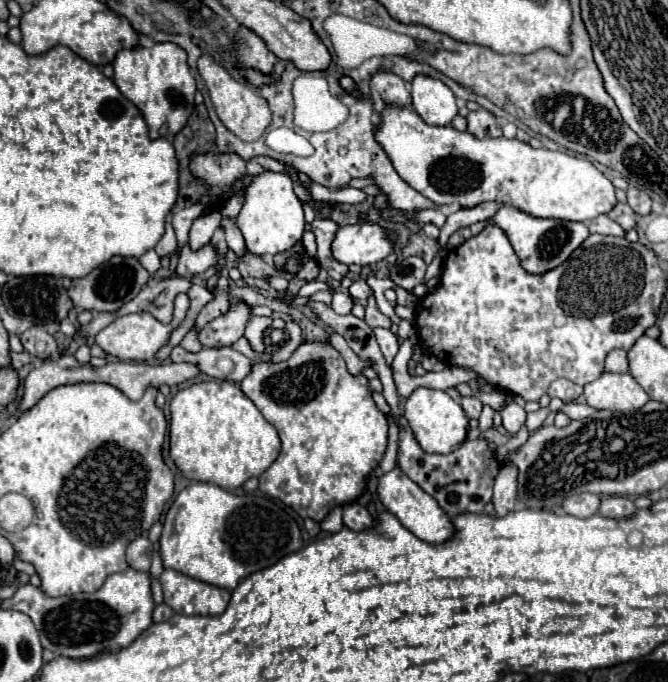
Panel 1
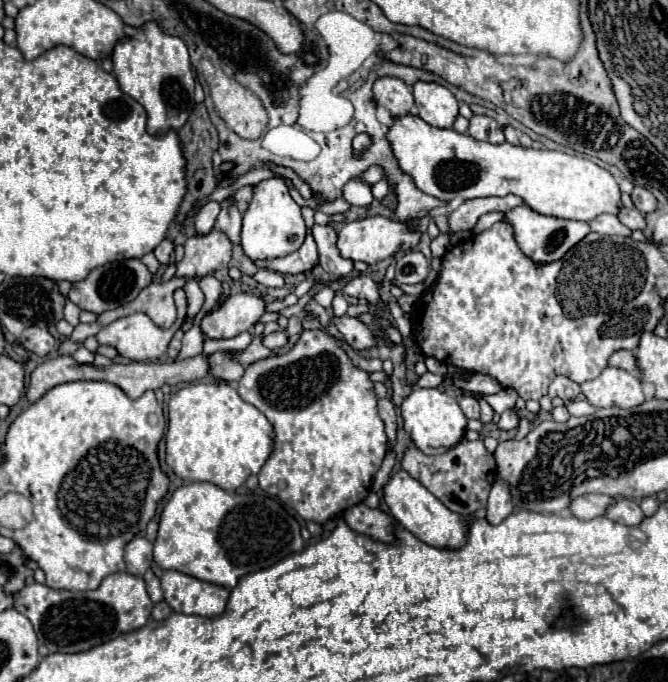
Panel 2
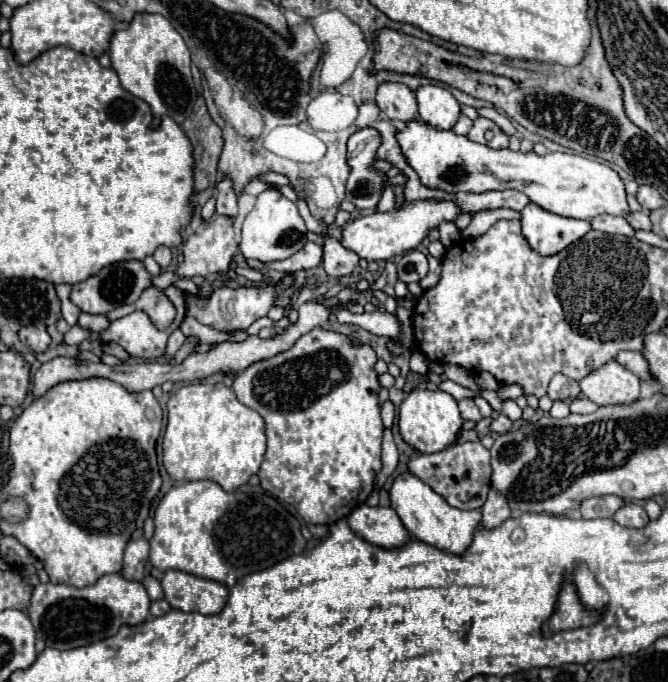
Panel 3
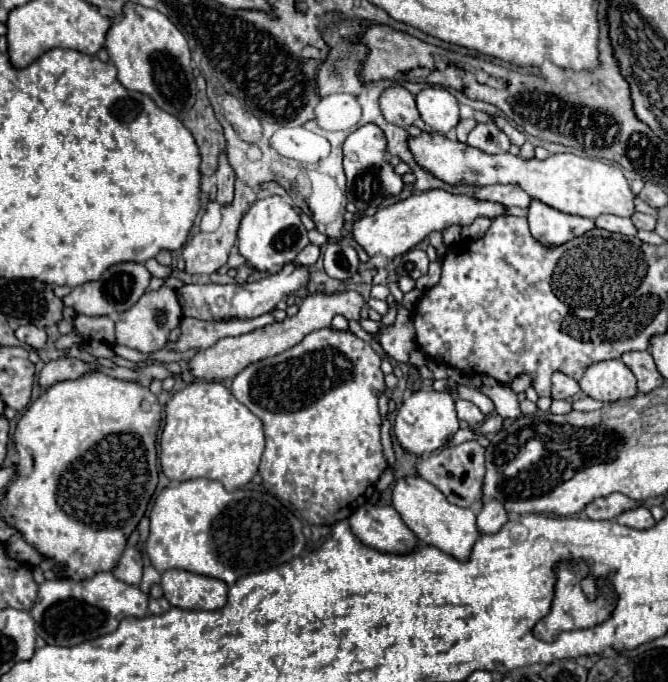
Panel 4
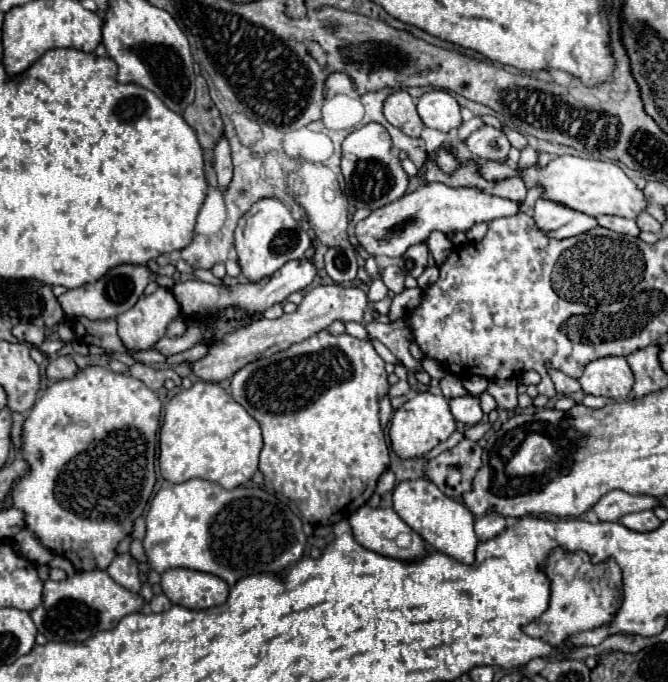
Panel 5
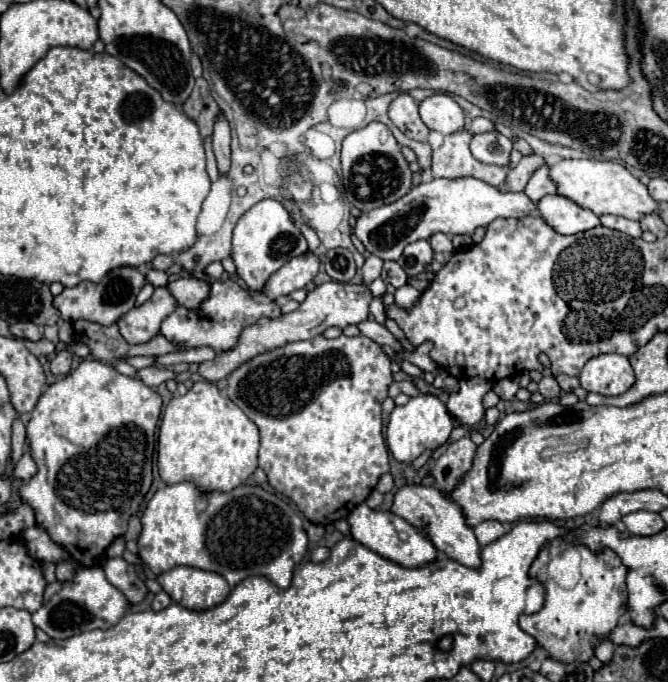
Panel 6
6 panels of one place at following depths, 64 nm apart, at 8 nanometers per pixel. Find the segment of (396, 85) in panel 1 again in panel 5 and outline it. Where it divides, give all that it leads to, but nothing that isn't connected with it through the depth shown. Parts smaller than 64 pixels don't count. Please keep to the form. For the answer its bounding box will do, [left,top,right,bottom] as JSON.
[384,90,424,138]

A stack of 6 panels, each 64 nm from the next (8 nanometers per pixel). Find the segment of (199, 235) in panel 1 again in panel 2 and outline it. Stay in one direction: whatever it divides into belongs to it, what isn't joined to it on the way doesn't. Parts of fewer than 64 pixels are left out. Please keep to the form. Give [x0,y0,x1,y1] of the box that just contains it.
[196,200,220,234]

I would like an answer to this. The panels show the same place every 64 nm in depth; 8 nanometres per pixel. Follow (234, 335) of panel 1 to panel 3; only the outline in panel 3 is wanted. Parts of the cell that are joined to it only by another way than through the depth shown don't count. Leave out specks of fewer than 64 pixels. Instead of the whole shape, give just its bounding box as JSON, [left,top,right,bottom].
[184,274,296,330]

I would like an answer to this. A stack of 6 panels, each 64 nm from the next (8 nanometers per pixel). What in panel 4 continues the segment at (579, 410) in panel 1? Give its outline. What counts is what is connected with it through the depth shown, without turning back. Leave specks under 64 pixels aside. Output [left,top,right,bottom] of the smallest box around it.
[574,396,602,410]

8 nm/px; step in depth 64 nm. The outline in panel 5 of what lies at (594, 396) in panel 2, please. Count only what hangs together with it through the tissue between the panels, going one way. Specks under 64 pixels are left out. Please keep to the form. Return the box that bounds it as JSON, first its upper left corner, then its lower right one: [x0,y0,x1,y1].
[580,356,634,398]

